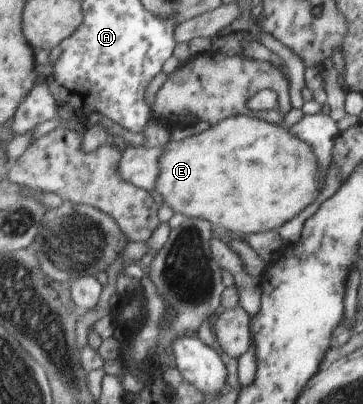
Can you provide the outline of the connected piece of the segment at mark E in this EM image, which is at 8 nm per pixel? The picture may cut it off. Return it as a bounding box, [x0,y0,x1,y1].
[155,115,325,236]

